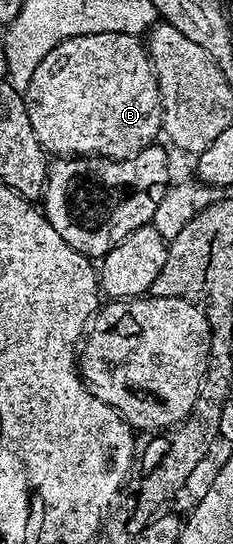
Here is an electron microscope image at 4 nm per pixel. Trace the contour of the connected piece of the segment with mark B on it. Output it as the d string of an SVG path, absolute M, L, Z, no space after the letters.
M123 31L77 35L57 43L44 61L36 65L36 73L32 73L22 92L22 100L28 109L28 121L32 121L36 132L36 141L54 157L101 155L108 159L129 159L151 146L162 131L162 98L147 44L139 36Z

